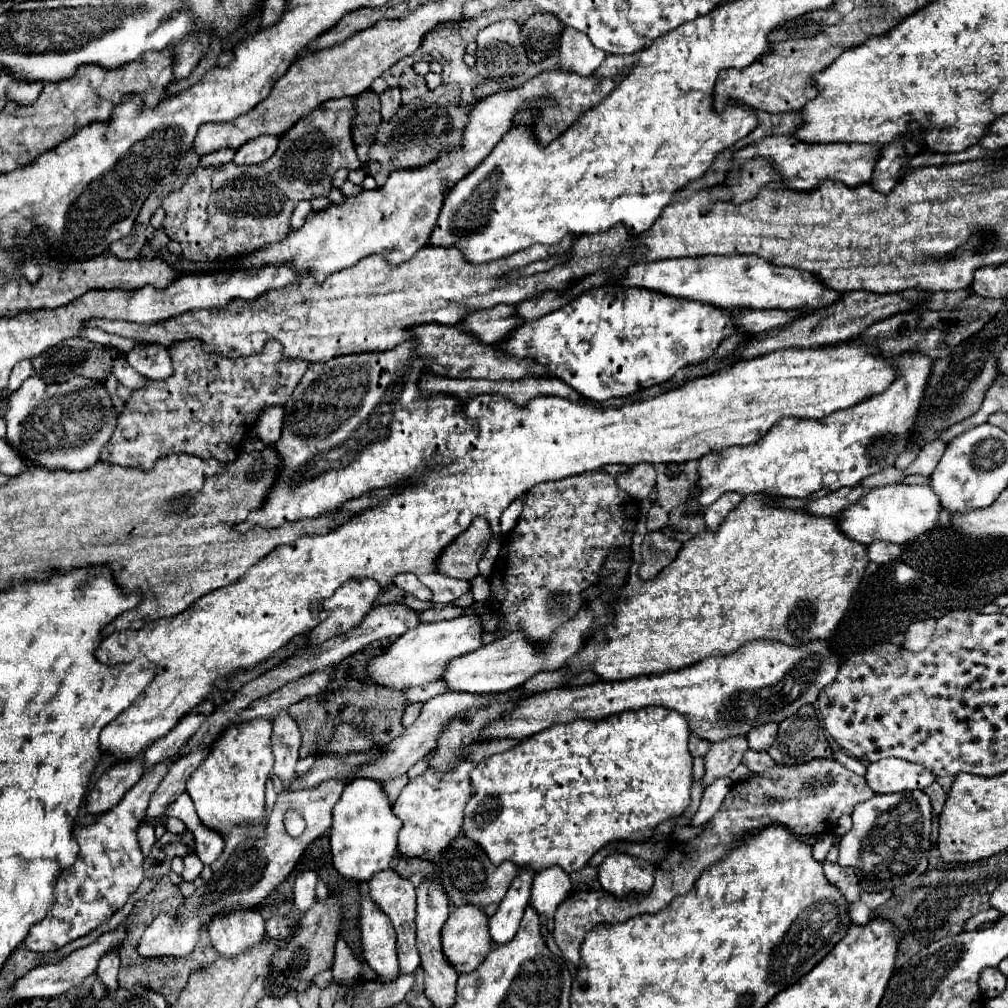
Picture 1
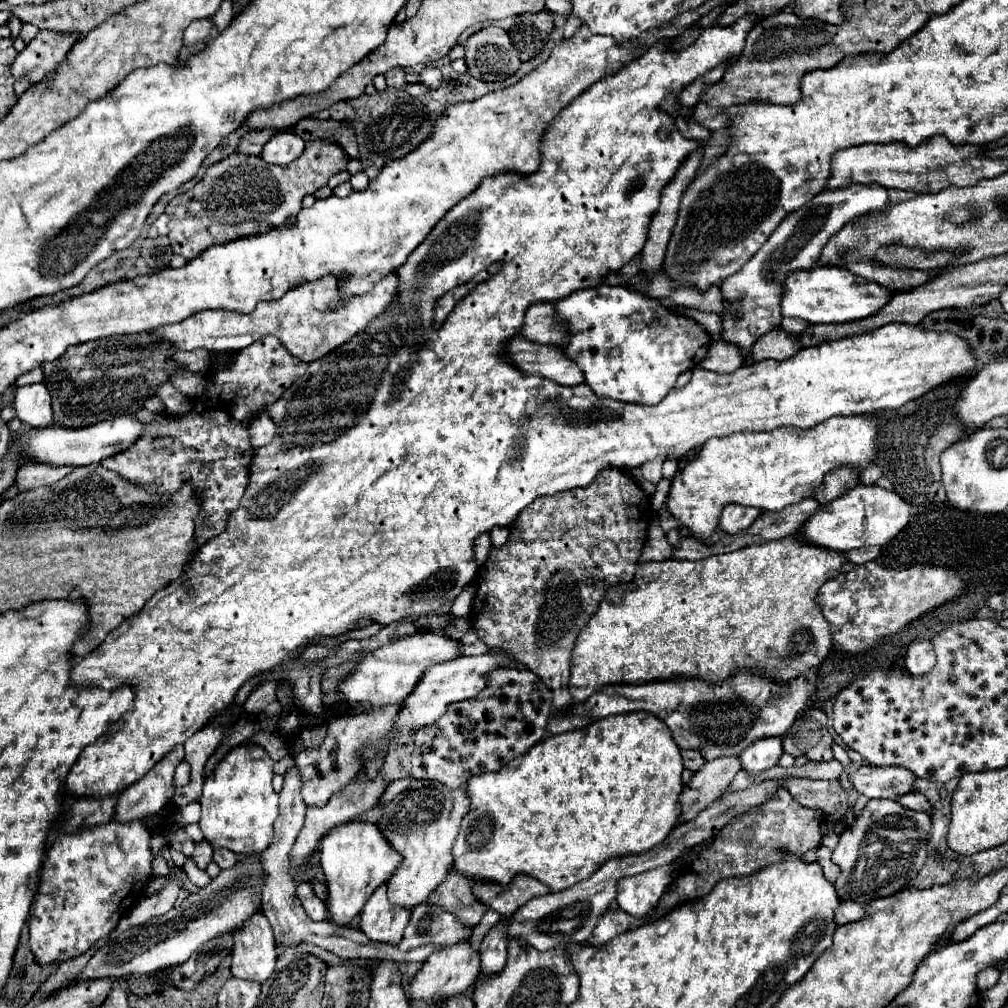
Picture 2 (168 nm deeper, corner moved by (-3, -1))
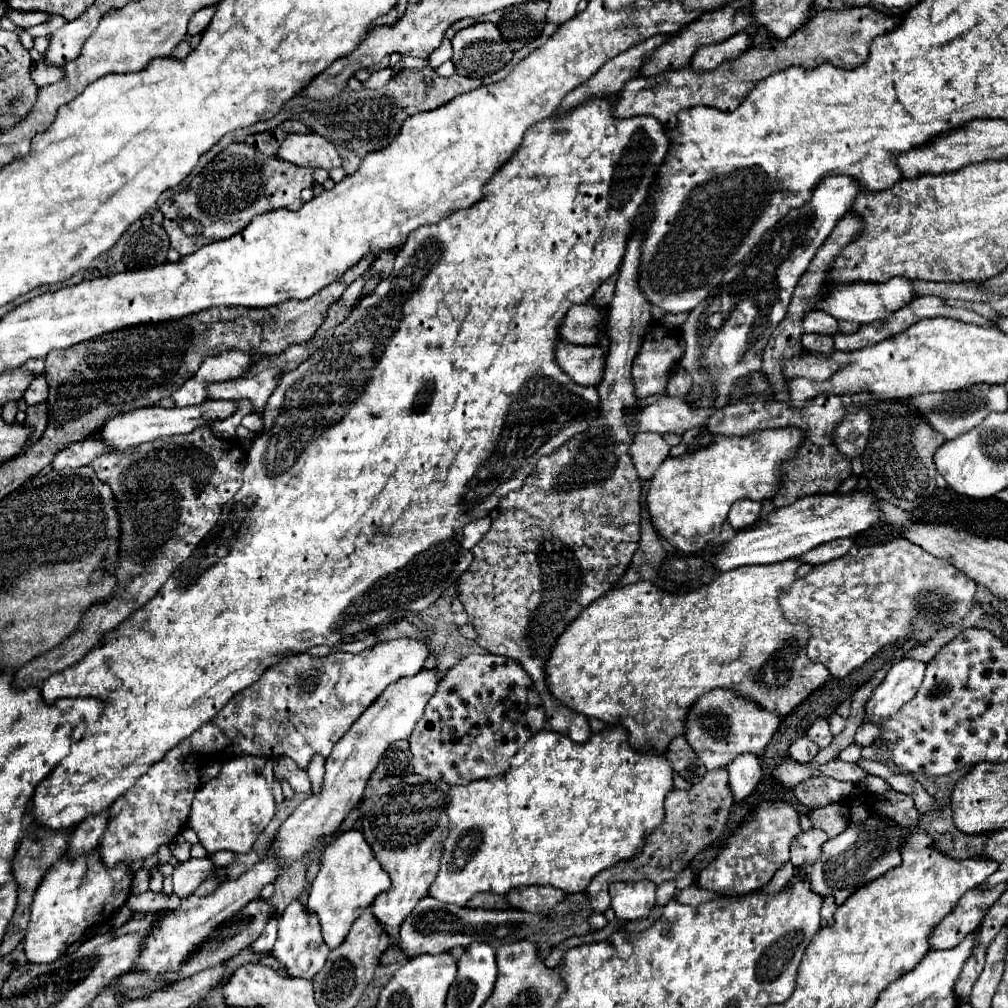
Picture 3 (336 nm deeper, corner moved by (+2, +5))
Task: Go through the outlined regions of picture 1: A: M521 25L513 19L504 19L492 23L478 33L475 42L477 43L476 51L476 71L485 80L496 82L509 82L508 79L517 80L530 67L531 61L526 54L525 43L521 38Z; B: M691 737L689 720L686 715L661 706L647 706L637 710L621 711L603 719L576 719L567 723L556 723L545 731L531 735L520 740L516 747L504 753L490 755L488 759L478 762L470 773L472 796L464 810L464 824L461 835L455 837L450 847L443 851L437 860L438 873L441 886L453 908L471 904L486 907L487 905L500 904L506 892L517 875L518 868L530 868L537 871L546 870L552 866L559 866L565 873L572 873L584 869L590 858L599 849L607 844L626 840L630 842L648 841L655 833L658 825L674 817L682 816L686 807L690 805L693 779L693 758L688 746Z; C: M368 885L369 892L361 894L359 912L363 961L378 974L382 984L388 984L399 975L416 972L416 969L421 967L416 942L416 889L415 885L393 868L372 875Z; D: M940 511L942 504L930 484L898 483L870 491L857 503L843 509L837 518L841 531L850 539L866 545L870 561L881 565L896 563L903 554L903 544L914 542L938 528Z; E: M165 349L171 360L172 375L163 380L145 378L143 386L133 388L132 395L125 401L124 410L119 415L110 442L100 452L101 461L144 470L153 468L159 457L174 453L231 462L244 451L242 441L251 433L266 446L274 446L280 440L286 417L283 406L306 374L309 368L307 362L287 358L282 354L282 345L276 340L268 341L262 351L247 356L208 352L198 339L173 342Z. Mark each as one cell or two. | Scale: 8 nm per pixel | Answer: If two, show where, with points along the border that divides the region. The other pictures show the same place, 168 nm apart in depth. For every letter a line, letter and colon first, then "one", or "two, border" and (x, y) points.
A: one
B: two, border (461, 834), (466, 834), (477, 842), (493, 863), (509, 860), (518, 867)
C: two, border (369, 892), (368, 894), (371, 899), (389, 919), (394, 929), (399, 974)
D: two, border (902, 544), (890, 540), (878, 540), (872, 541), (867, 546)
E: two, border (282, 406), (267, 406), (257, 417), (253, 424), (252, 432)

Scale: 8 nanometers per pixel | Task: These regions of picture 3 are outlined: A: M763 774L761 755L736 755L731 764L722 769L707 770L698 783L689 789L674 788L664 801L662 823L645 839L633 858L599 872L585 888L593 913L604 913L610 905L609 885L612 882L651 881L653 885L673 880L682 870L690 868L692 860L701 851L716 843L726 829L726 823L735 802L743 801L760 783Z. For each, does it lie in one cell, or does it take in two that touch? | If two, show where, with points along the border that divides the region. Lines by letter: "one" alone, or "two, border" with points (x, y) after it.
A: two, border (727, 767), (728, 785), (732, 798), (735, 801)

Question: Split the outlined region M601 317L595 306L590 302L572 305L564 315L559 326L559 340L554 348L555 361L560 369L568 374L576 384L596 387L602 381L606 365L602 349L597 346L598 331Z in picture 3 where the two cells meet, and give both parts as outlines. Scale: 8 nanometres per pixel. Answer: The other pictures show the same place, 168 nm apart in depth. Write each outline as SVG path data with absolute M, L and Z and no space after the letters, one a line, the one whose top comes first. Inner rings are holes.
M590 302L572 305L559 326L559 339L569 344L595 345L601 317Z
M559 339L554 348L554 356L560 369L576 384L596 387L602 381L606 355L597 344L569 344Z

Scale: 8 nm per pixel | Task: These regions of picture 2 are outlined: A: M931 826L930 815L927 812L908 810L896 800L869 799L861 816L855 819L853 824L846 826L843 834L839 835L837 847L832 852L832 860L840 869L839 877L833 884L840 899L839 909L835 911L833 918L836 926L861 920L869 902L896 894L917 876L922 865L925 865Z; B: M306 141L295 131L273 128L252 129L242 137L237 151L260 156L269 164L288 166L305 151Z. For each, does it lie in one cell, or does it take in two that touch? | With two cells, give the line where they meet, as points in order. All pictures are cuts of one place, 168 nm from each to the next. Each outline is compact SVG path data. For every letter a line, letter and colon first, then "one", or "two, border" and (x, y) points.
A: two, border (840, 901), (852, 899), (865, 905)
B: two, border (278, 131), (262, 147), (260, 155)

